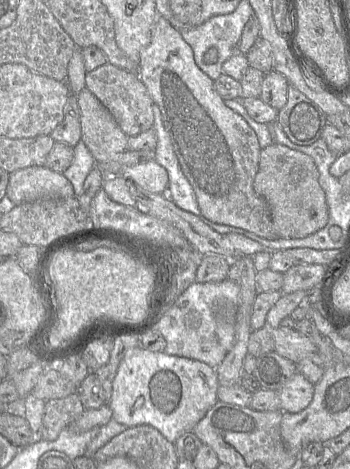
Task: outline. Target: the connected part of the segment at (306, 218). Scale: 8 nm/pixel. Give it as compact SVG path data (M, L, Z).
M279 143L261 149L253 188L266 201L279 238L303 238L324 228L328 222L329 210L325 192L319 184L319 171L307 154Z

